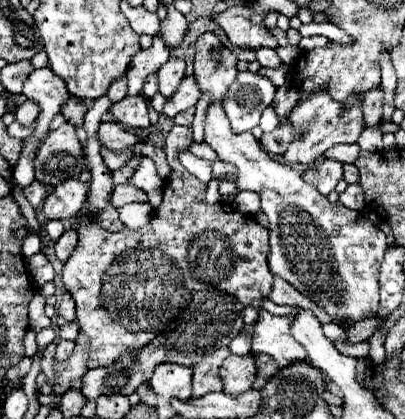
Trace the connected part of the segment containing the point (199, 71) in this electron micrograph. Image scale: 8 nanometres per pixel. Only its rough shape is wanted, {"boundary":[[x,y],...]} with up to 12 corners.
{"boundary":[[202,33],[194,81],[210,103],[224,103],[238,57],[216,33]]}

